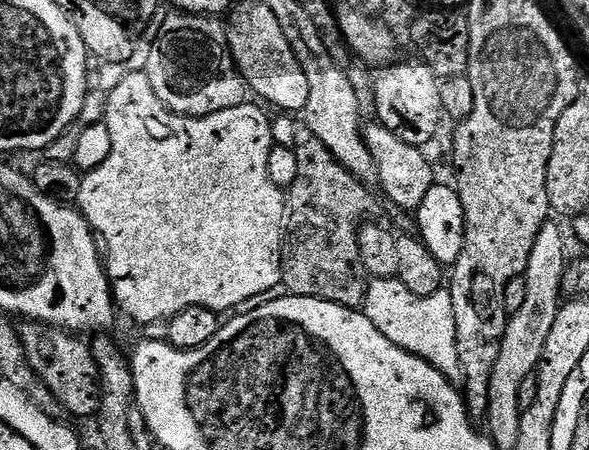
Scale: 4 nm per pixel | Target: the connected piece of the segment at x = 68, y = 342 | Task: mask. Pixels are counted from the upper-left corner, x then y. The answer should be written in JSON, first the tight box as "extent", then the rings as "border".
{"extent":[20,321,98,416],"border":[[[26,321],[20,327],[20,350],[26,354],[26,360],[30,362],[30,368],[48,385],[48,389],[60,401],[63,412],[74,415],[93,416],[98,409],[98,370],[90,352],[89,342],[81,343],[77,334],[71,333],[60,327],[51,327],[49,323],[36,323]]]}

